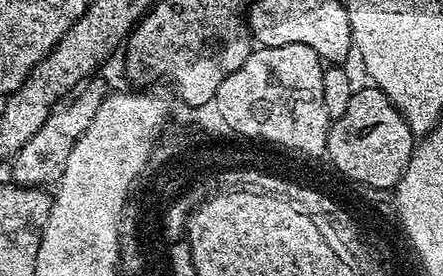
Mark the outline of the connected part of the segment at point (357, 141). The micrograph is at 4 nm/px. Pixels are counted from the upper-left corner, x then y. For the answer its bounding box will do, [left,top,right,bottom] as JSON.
[326,88,415,185]

